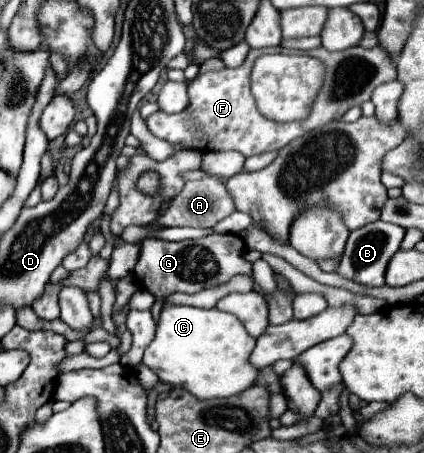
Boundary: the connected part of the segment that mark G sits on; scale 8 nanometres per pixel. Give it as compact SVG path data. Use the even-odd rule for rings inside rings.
M212 233L204 239L192 241L162 241L162 239L144 239L140 245L138 263L132 271L134 281L148 289L156 297L168 297L170 293L198 293L208 287L226 283L238 273L252 273L252 265L244 259L244 239L234 233L218 235Z

